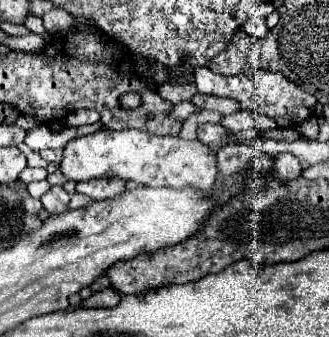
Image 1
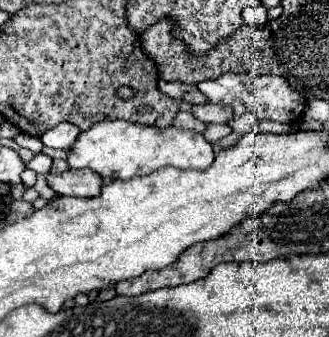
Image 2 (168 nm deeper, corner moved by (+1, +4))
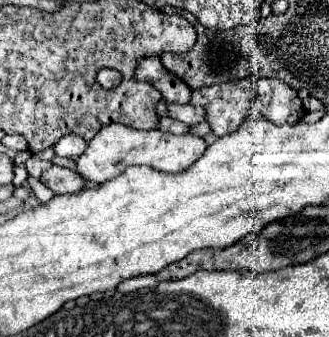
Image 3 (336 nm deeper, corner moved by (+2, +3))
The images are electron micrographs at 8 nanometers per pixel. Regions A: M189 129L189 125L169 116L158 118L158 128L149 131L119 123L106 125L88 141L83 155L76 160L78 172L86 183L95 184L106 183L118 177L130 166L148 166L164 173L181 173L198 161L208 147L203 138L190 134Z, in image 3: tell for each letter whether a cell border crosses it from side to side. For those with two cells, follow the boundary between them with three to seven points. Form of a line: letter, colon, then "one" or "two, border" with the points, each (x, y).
A: two, border (157, 128), (175, 134), (188, 133)

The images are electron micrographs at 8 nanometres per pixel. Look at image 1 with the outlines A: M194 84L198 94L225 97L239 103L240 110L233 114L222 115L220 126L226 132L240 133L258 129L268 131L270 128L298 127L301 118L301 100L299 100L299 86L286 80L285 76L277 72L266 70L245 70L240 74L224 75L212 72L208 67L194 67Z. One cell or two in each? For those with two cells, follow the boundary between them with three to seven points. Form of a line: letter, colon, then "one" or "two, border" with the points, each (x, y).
A: two, border (240, 109), (244, 108), (264, 113), (278, 126)

